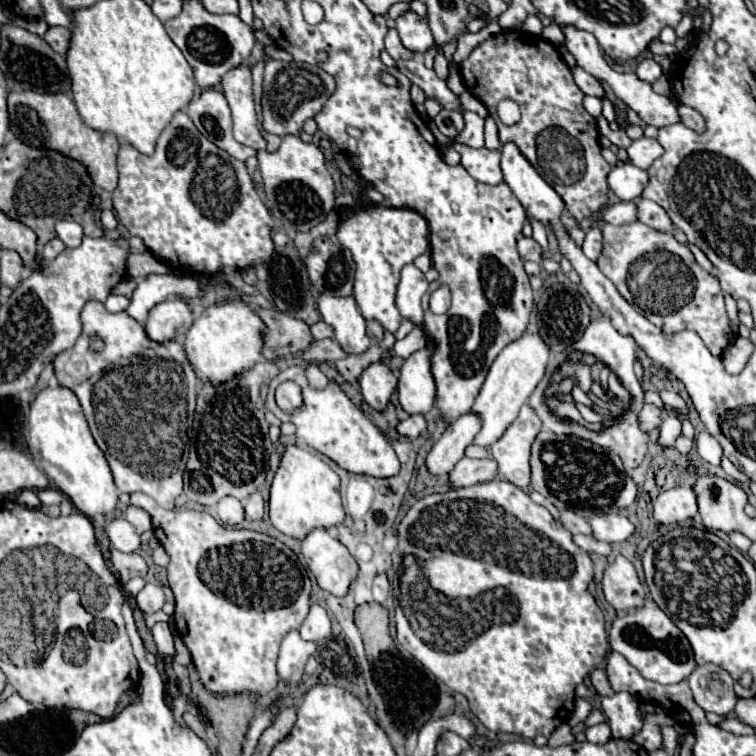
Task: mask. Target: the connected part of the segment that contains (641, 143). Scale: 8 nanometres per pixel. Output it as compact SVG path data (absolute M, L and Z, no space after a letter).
M640 137L636 141L632 141L632 145L626 149L628 153L628 161L640 169L648 169L648 165L654 163L654 159L658 159L664 149L660 149L660 143L656 139L648 139L648 137Z

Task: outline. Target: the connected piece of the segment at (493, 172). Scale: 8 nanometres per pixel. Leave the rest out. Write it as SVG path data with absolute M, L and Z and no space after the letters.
M450 143L462 155L462 167L480 183L498 185L502 181L500 173L500 149L463 149L462 144Z

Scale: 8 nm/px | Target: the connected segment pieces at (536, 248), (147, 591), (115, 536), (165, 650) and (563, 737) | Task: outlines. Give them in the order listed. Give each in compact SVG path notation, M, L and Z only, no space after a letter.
M522 237L518 241L518 253L524 261L536 261L536 263L542 261L542 249L532 237Z
M146 583L144 589L136 595L136 601L138 601L138 607L144 611L144 613L152 613L152 611L158 611L162 609L164 605L164 591L160 585L154 585L154 583Z
M116 517L106 525L106 535L110 537L112 547L122 553L134 553L140 549L140 537L134 533L132 525L122 517Z
M158 623L158 625L154 625L152 635L154 635L154 643L156 643L156 647L158 647L158 653L160 653L164 659L174 659L176 649L174 649L174 639L172 639L172 633L170 633L170 629L168 629L168 623Z
M560 725L552 735L550 735L550 739L548 739L548 745L550 747L560 747L560 745L570 745L570 743L574 743L576 739L574 739L574 735L572 735L572 731L570 731L570 725Z

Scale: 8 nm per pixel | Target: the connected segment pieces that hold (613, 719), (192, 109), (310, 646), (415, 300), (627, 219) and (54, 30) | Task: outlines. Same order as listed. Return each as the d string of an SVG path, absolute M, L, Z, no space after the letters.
M614 693L612 697L600 697L604 715L608 717L612 737L632 739L634 733L642 729L642 719L638 713L638 699L630 693Z
M216 89L202 91L202 95L194 97L188 105L188 117L192 119L196 129L204 137L208 137L208 141L224 149L230 157L246 161L250 155L254 155L250 147L240 145L232 137L232 117L224 93Z
M290 631L280 645L280 655L276 663L280 681L286 685L298 685L304 675L304 665L314 653L316 643L304 641L298 631Z
M404 265L396 291L396 307L400 315L412 321L416 327L424 327L424 309L420 305L422 295L428 291L428 281L416 265Z
M620 201L620 203L616 203L616 205L608 205L608 207L604 207L594 219L584 219L580 225L582 225L582 229L586 231L586 229L590 229L590 225L592 223L596 223L596 221L604 221L604 223L610 223L610 225L622 225L622 223L632 223L632 221L636 221L636 203L624 203L624 201Z
M50 27L48 33L44 35L44 39L56 53L64 55L68 51L68 33L70 33L70 29L66 29L66 27Z

